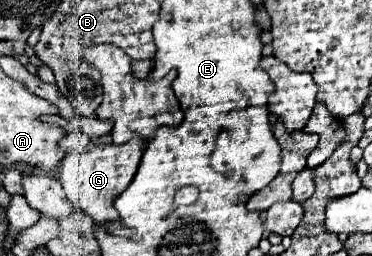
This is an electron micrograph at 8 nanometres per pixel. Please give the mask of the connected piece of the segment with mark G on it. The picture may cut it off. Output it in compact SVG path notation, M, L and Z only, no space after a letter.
M133 137L133 141L127 141L125 145L95 145L91 151L85 153L69 153L65 161L61 161L59 179L71 205L87 213L95 221L95 225L105 225L107 231L113 235L129 237L129 229L121 223L113 201L133 181L143 155L143 147L145 143L139 137Z

